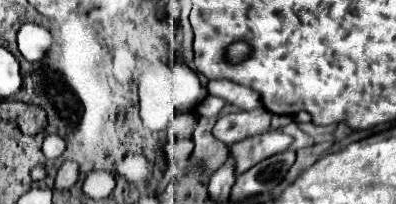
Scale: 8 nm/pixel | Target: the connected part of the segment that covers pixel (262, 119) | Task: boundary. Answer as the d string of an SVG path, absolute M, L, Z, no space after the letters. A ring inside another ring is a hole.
M265 107L253 111L237 111L221 117L213 127L213 135L227 145L233 145L241 139L263 135L271 131L271 113Z

